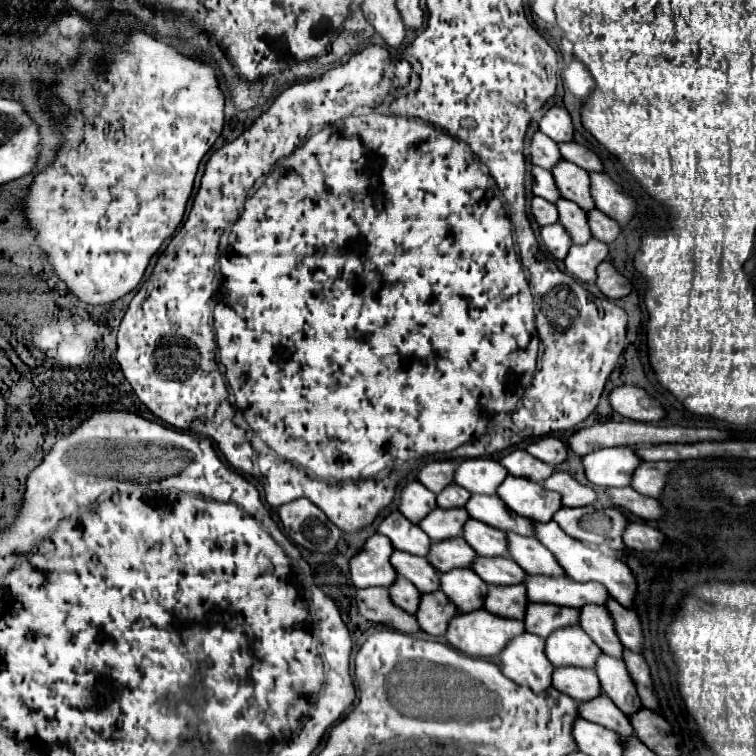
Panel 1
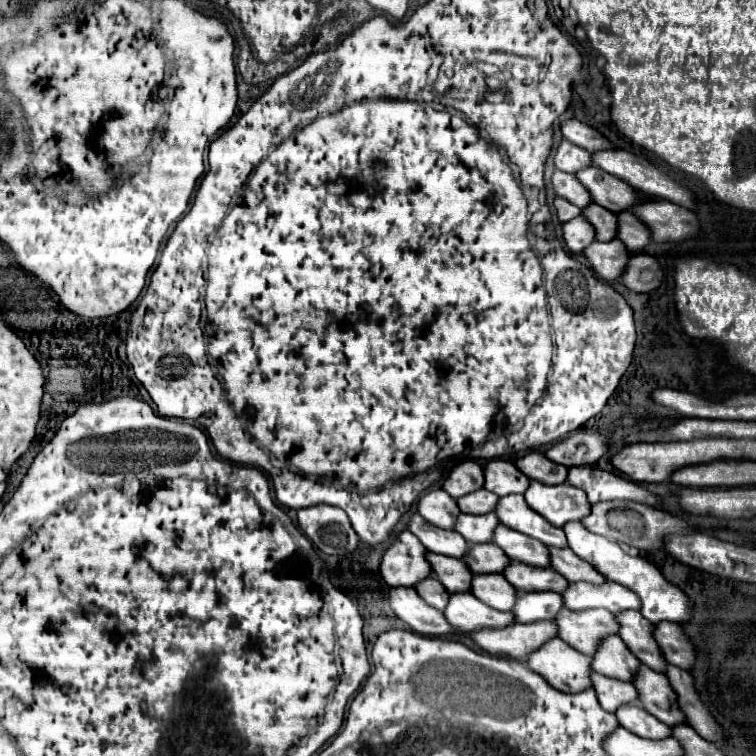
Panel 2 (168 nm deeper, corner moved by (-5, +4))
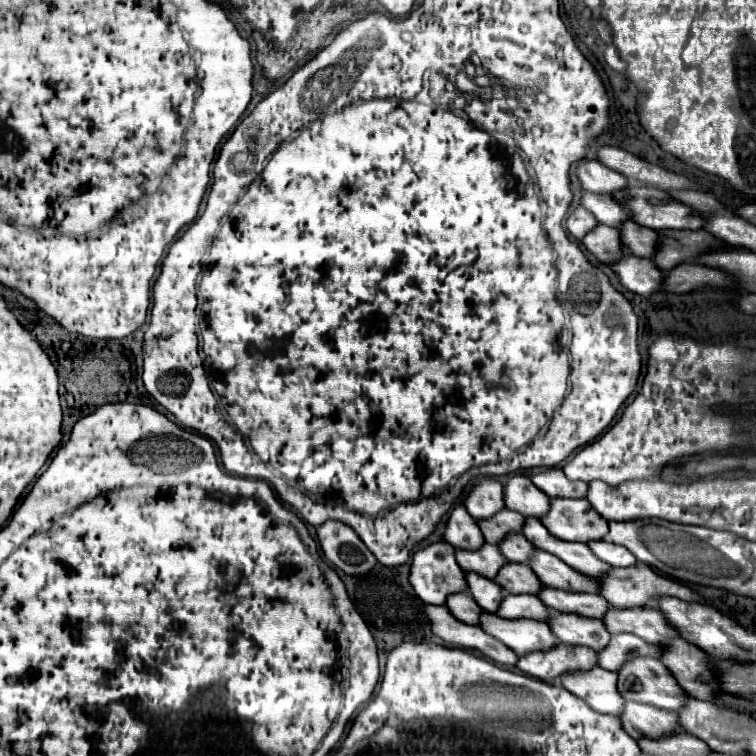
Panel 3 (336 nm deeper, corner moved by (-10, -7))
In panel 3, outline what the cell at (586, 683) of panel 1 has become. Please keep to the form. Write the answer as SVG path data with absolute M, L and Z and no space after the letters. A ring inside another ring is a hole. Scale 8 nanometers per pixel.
M628 703L618 717L622 729L634 737L640 739L644 735L648 737L662 737L668 733L674 733L676 729L676 713L672 711L662 711L658 707L650 707L644 703Z

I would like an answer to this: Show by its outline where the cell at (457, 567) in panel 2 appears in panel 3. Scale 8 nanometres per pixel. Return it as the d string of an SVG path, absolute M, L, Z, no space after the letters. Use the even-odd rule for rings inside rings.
M466 573L466 583L478 607L482 607L488 613L496 613L498 603L502 599L502 587L498 587L498 583L494 583L492 579L486 579L476 573Z

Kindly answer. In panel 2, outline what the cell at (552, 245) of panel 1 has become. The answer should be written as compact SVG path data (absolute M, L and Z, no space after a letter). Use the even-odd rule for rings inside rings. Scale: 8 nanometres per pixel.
M577 216L563 224L563 238L571 252L581 252L595 242L595 228L585 216Z

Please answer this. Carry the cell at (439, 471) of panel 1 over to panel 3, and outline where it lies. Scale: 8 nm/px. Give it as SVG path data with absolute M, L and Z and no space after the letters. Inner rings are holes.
M492 477L478 481L470 489L470 493L466 495L464 507L474 519L492 517L496 511L500 511L504 507L502 483L498 479L492 479Z

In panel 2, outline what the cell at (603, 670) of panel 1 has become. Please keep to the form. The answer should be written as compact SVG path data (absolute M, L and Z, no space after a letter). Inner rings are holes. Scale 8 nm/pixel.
M641 668L641 672L633 678L633 684L639 690L639 702L643 708L663 720L669 726L685 724L687 718L681 712L677 704L677 692L669 684L669 678L665 674L653 672L651 668Z

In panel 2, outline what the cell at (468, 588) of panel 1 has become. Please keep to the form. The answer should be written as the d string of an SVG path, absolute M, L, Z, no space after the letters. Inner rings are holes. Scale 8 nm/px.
M475 574L471 592L495 610L513 610L517 600L517 590L509 586L503 574Z

